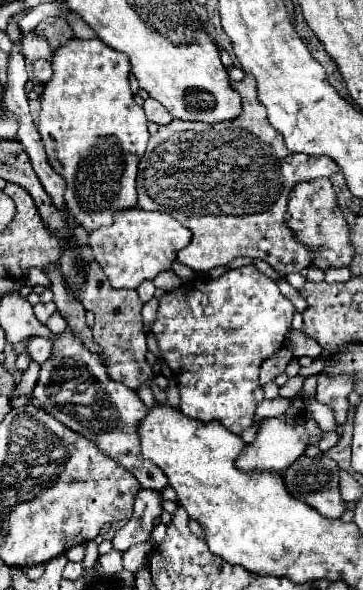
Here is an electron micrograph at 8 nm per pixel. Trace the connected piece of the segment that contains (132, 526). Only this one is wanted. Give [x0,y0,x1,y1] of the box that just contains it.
[111,488,163,552]

